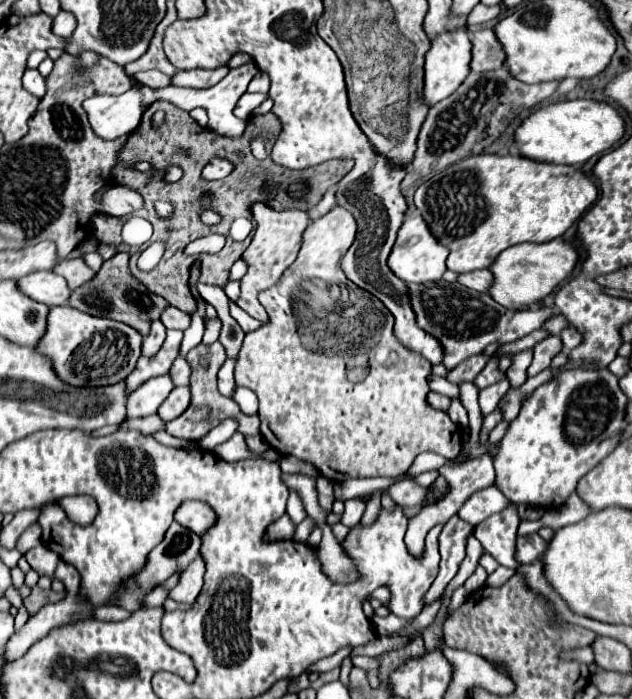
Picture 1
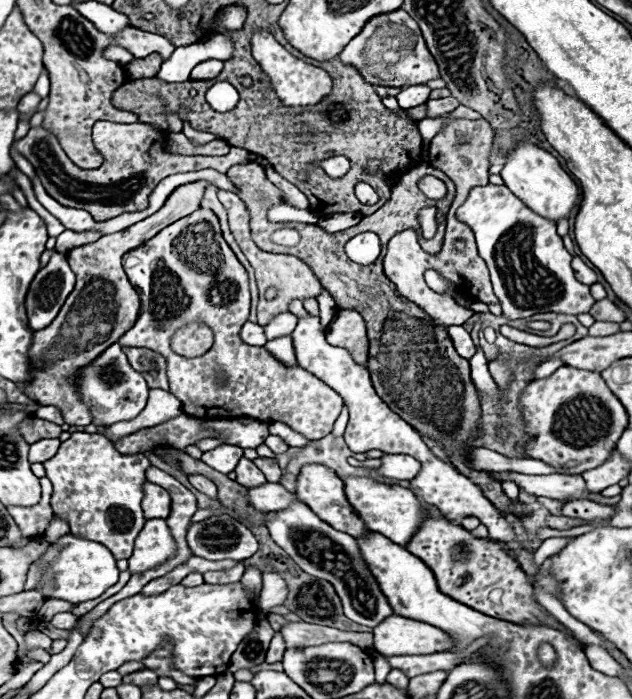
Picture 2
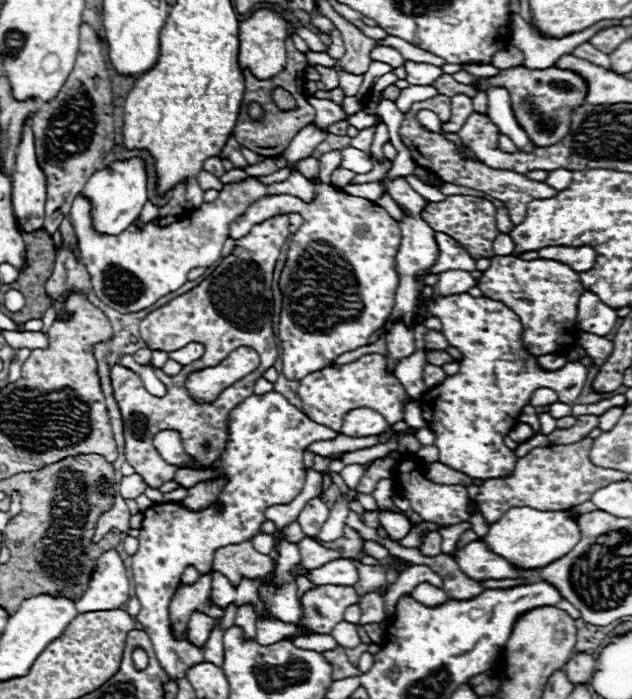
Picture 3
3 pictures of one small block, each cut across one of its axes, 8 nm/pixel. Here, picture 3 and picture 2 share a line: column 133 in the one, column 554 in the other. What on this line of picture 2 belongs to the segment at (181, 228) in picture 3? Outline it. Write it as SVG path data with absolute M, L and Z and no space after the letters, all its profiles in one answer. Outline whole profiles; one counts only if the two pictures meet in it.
M488 184L488 186L474 188L470 192L470 198L458 208L456 216L458 216L458 220L466 222L474 230L478 252L488 262L494 294L502 302L502 310L508 320L522 320L522 318L530 318L530 316L542 314L542 312L582 314L582 312L588 312L592 308L592 304L596 302L590 296L590 288L580 284L574 278L572 254L564 248L562 238L556 234L556 224L548 222L540 214L532 212L506 186Z

